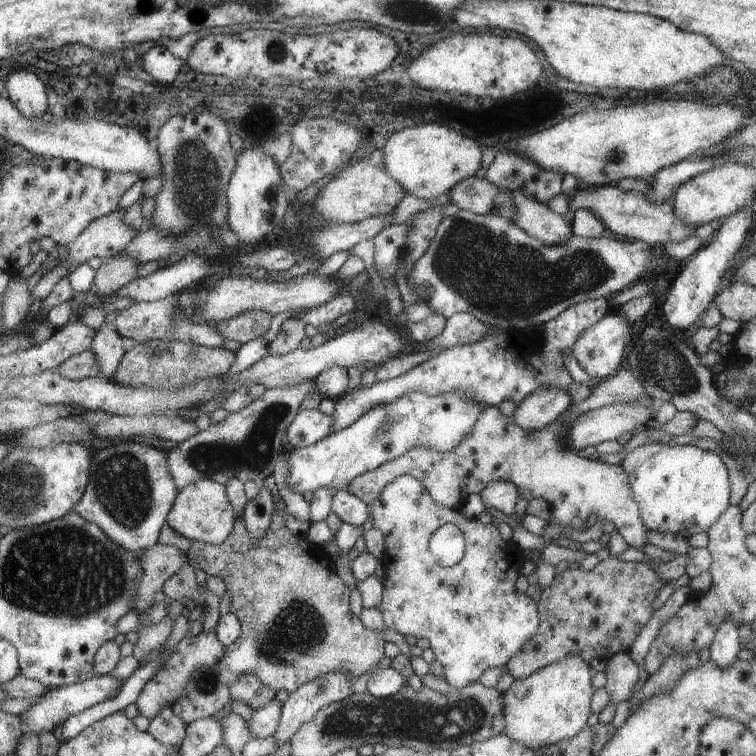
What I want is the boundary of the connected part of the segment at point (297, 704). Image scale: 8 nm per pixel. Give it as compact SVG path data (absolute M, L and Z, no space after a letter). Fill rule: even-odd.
M336 670L332 674L324 674L324 678L300 686L300 689L290 693L290 697L284 702L280 722L276 726L276 732L270 737L274 737L281 747L290 741L300 726L309 722L320 708L353 694L353 683L348 674Z

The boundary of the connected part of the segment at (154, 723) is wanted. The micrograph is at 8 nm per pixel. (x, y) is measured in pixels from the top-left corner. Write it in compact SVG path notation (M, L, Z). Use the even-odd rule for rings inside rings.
M164 706L162 712L150 721L147 732L154 735L160 743L175 746L181 745L186 738L186 728L184 722L174 715L171 706Z

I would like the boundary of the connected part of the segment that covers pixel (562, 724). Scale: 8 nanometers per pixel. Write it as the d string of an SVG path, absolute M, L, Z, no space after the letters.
M568 656L566 660L544 666L527 678L516 678L503 693L504 728L502 734L523 743L532 751L568 740L580 733L590 716L590 700L594 672L582 656Z

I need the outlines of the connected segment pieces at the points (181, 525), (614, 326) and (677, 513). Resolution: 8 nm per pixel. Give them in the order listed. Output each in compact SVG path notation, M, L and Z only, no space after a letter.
M200 480L179 490L179 497L167 517L167 526L186 540L212 545L222 544L234 529L234 507L227 496L226 487L210 480Z
M608 314L576 342L573 354L594 382L614 375L624 360L624 350L629 348L632 330L626 318Z
M693 445L666 446L628 472L628 482L648 531L681 533L687 539L711 529L729 508L728 466L715 452Z

